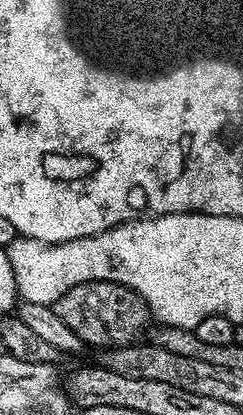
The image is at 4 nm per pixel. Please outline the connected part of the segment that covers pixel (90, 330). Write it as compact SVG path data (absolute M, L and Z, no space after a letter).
M115 283L83 284L67 291L52 309L63 324L71 328L87 346L107 346L115 348L126 342L136 341L151 315L147 304L135 292Z

